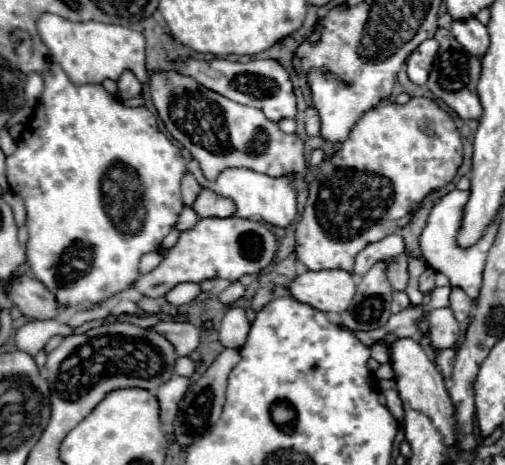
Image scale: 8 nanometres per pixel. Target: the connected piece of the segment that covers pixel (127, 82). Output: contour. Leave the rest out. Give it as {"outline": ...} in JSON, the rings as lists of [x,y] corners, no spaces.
{"outline":[[[125,71],[121,75],[121,79],[117,81],[117,85],[119,85],[117,97],[121,101],[127,101],[127,97],[139,97],[141,95],[141,83],[137,81],[137,77],[131,71]]]}

